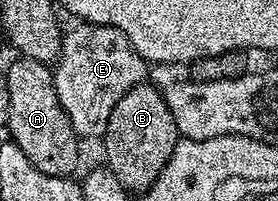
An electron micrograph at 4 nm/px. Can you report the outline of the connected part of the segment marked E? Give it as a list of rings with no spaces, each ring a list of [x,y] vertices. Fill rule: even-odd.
[[[83,22],[76,25],[63,35],[61,56],[53,69],[56,96],[79,139],[97,139],[106,131],[108,116],[120,96],[145,81],[150,66],[118,28]]]

